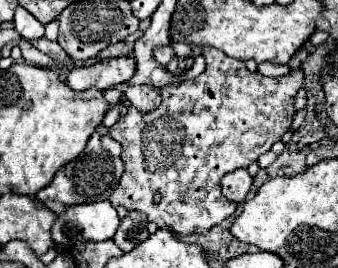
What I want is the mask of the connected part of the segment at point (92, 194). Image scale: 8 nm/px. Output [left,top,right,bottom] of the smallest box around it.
[37,133,123,205]

